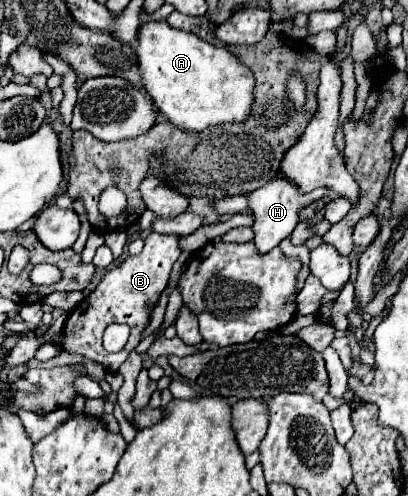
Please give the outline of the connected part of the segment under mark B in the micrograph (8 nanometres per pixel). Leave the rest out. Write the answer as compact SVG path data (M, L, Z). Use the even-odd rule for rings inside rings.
M150 234L146 238L142 254L130 256L118 268L110 270L102 278L98 288L70 312L70 316L66 320L66 332L62 334L62 344L58 344L58 346L62 350L78 352L84 358L100 362L108 372L116 372L118 366L126 360L128 352L140 344L142 332L150 324L150 312L152 312L154 304L158 302L162 290L166 288L170 270L180 256L178 240L180 240L178 236ZM114 322L126 322L132 332L130 332L126 348L122 352L110 354L102 348L102 332L104 332L106 326L110 326Z

